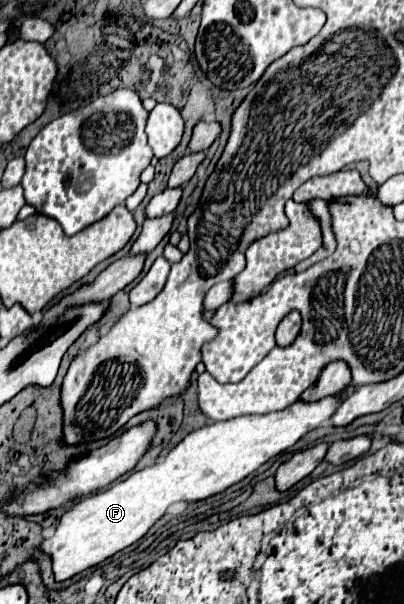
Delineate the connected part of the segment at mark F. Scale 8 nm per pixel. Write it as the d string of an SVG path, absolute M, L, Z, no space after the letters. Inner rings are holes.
M352 384L332 396L316 402L296 400L280 412L260 416L240 416L224 422L214 422L190 432L168 456L154 466L138 470L124 480L114 482L108 490L90 494L74 504L60 520L54 536L46 538L40 548L52 556L52 568L58 582L100 564L112 554L140 540L150 526L164 516L166 508L178 500L204 500L228 486L240 482L264 462L294 446L304 434L316 430L322 422L332 418L342 400L352 392Z

